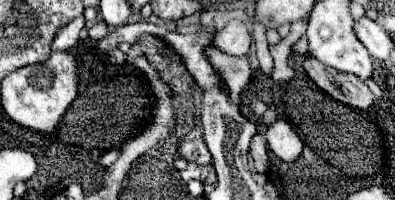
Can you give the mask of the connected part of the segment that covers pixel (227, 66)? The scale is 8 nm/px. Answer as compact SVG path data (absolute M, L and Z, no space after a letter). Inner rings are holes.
M211 47L207 49L207 57L209 61L221 71L221 75L227 79L227 85L230 89L230 97L234 105L240 107L240 96L243 87L249 83L251 79L251 61L247 55L243 57L233 57L233 55L225 55L219 49Z

